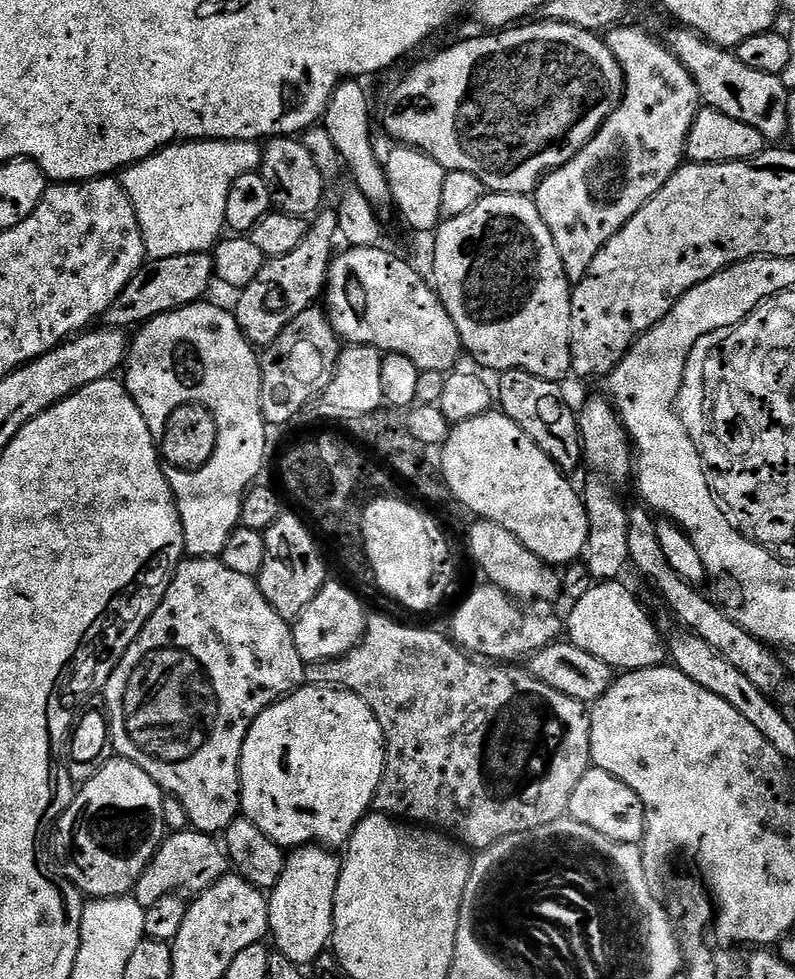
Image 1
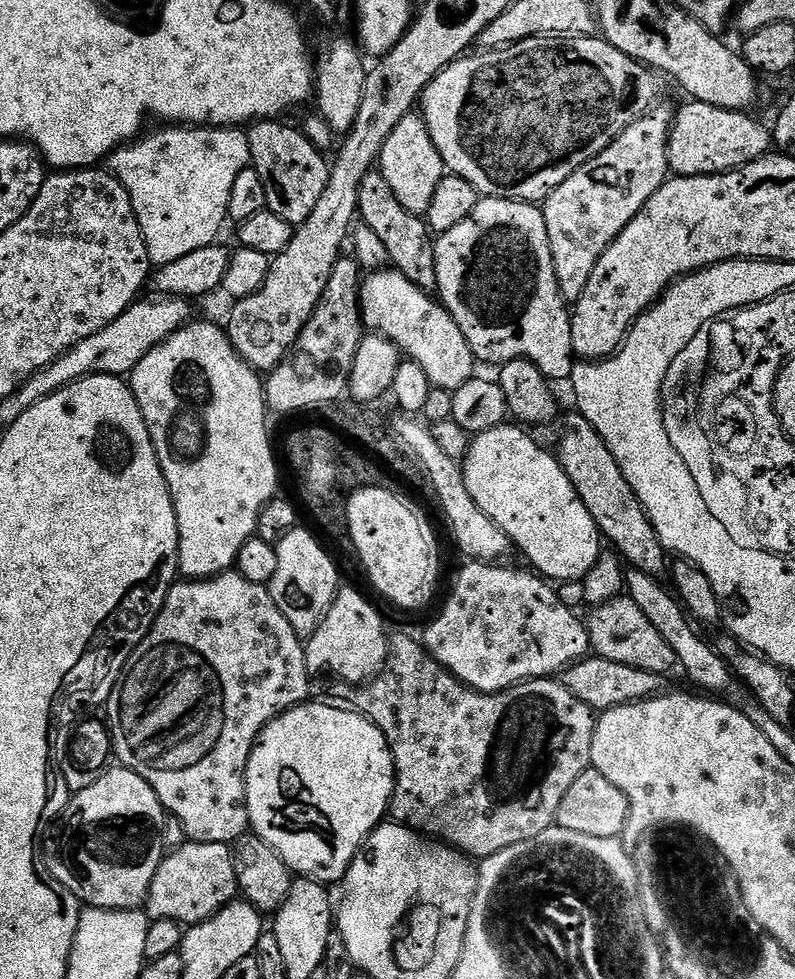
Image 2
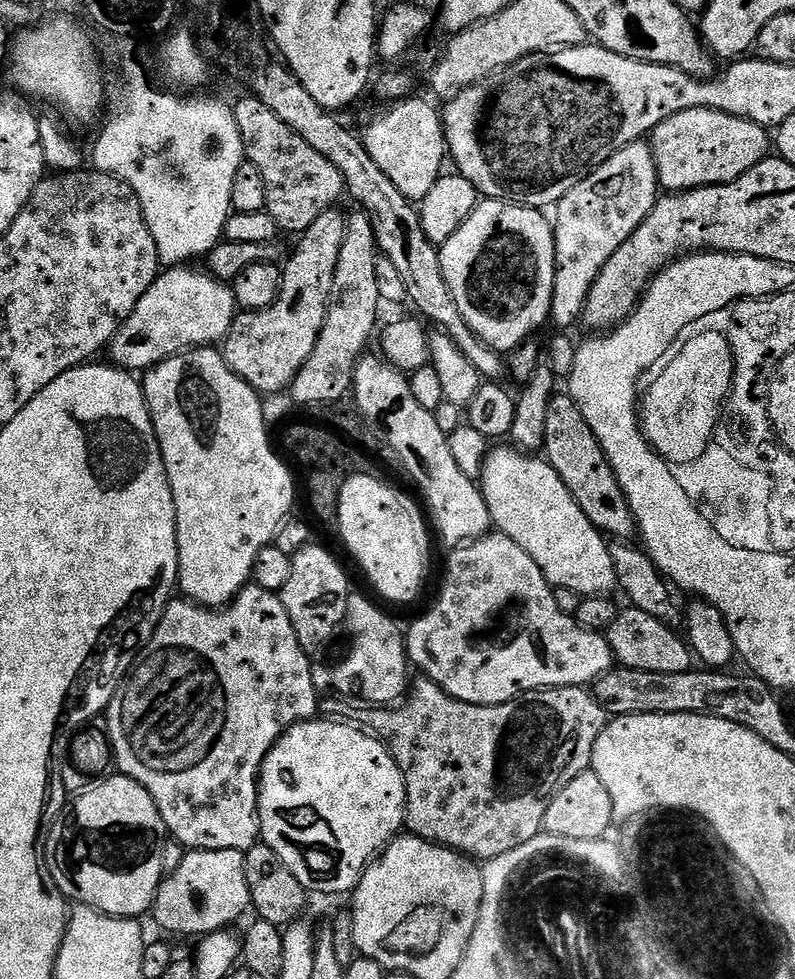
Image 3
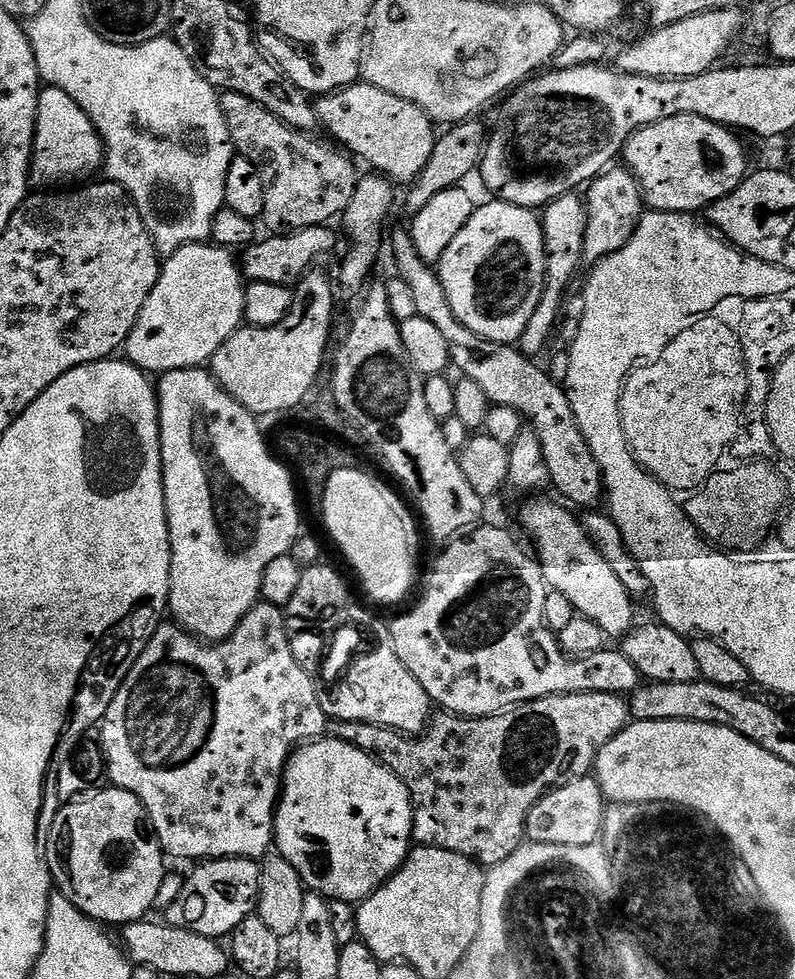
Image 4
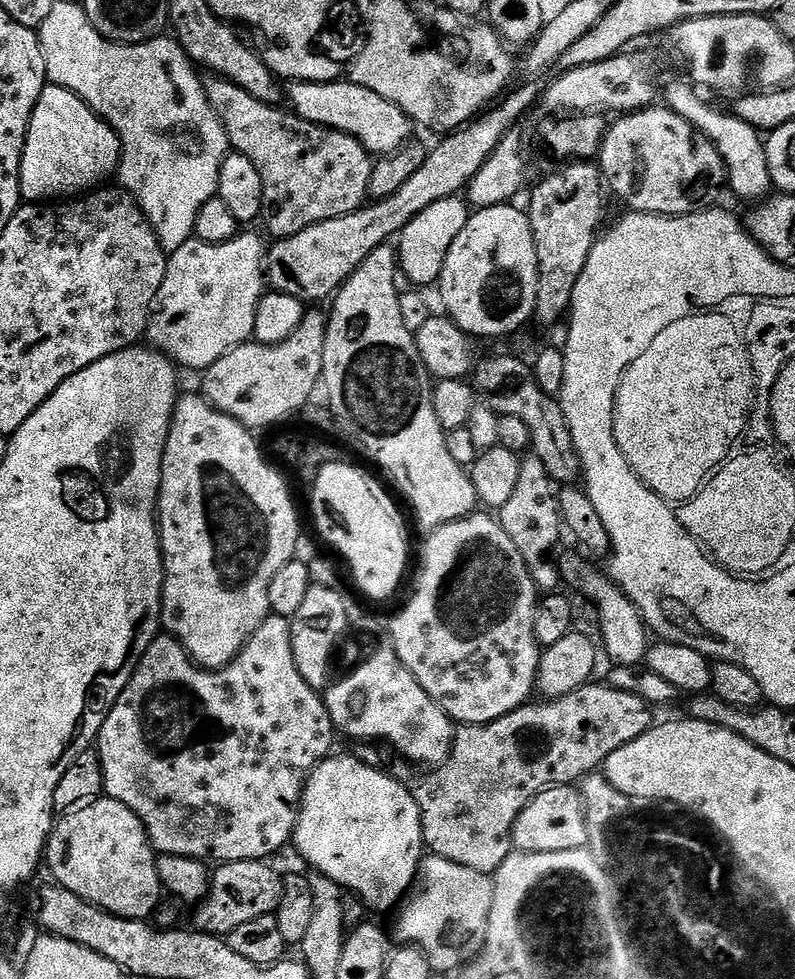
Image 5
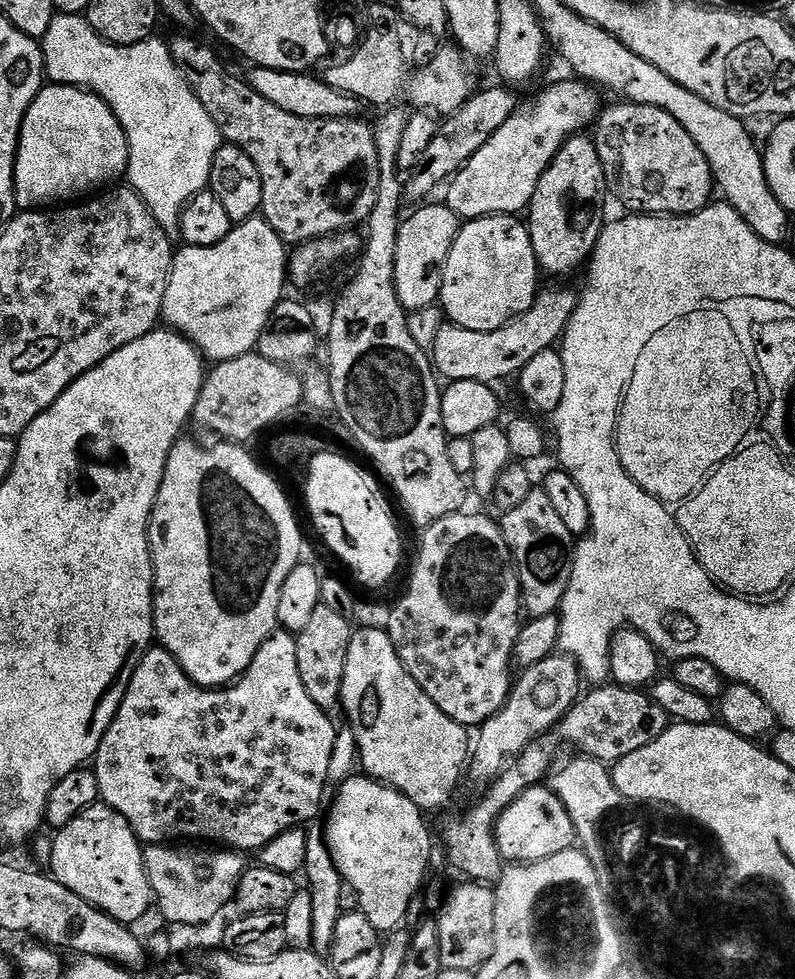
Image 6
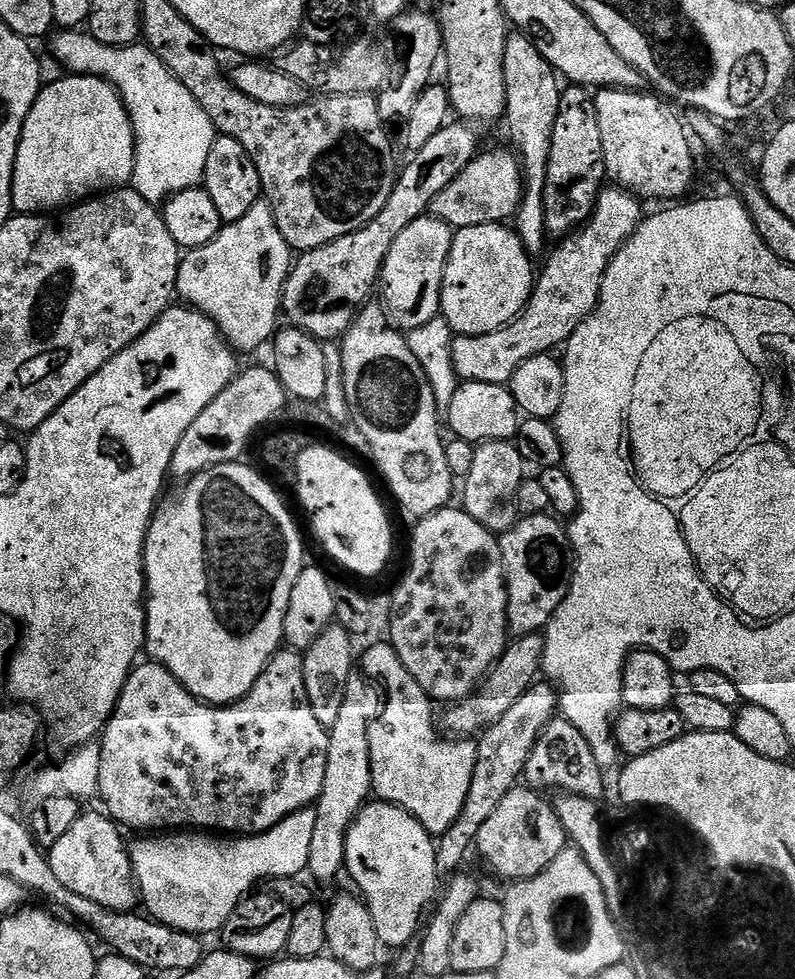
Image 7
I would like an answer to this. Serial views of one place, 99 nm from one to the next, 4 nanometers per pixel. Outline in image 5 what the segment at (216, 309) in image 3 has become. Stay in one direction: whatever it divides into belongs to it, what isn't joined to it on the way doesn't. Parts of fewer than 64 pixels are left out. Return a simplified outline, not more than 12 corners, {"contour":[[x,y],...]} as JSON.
{"contour":[[266,244],[168,256],[146,340],[181,369],[253,339]]}

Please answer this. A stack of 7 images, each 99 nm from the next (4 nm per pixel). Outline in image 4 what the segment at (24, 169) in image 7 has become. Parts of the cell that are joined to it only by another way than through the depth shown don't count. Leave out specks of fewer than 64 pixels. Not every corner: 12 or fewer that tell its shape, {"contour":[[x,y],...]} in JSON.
{"contour":[[45,87],[30,180],[88,182],[104,143],[66,94]]}

